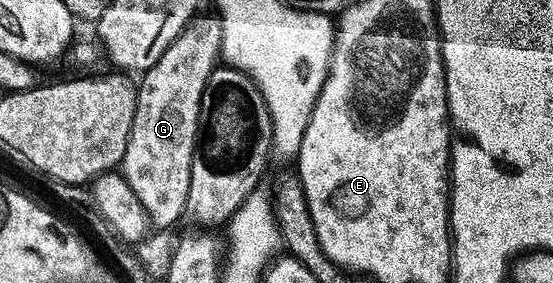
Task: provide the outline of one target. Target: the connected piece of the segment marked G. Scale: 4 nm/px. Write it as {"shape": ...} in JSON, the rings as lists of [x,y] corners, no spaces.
{"shape":[[[214,16],[203,18],[193,21],[168,48],[160,62],[141,77],[136,121],[120,165],[121,175],[140,198],[155,229],[170,228],[185,217],[204,90],[221,59],[222,23]]]}

